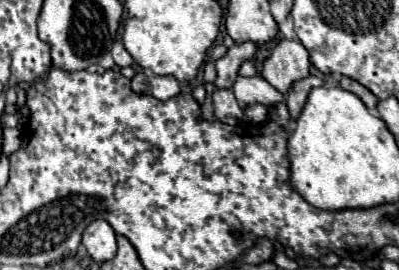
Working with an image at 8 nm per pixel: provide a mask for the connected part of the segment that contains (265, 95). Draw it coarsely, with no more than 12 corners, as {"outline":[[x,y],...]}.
{"outline":[[237,77],[241,107],[271,107],[285,99],[263,77]]}

